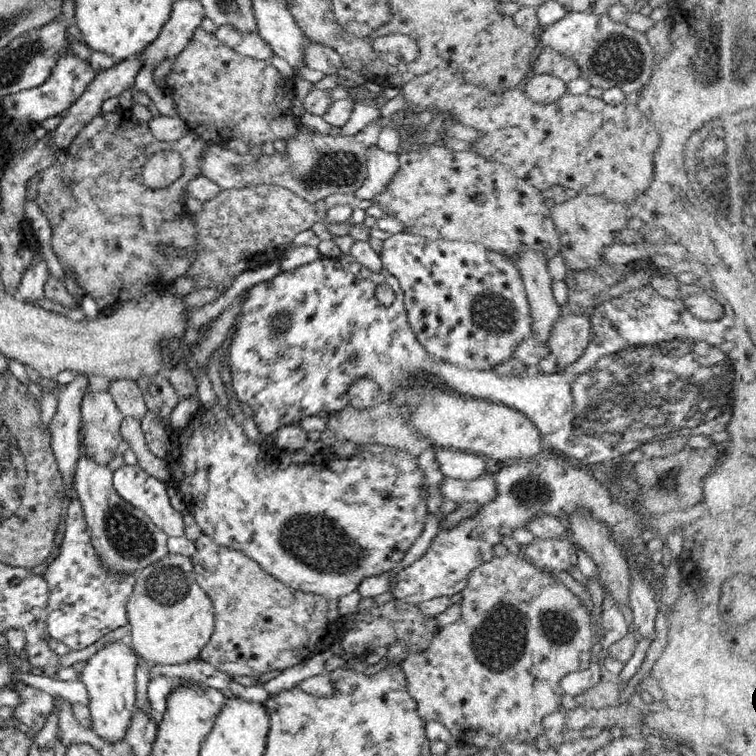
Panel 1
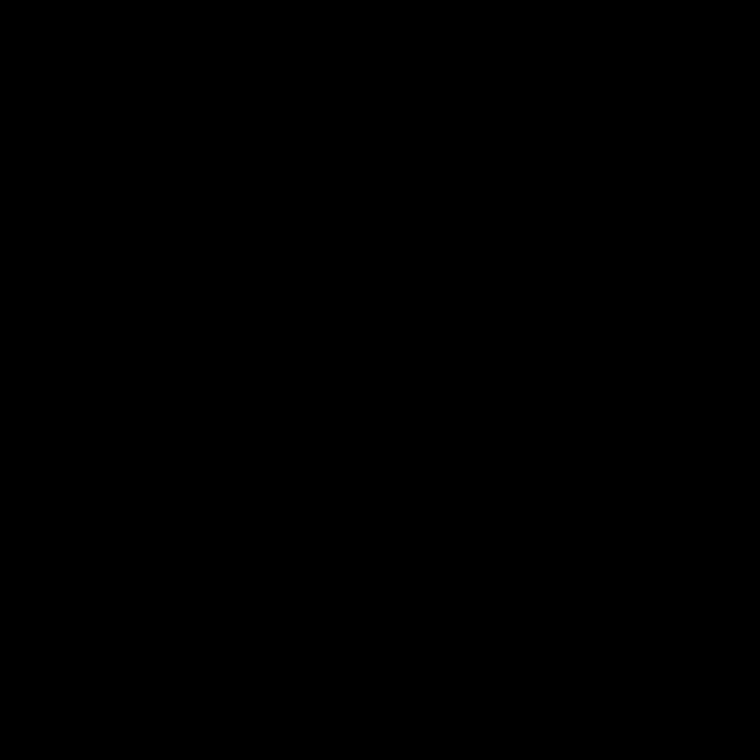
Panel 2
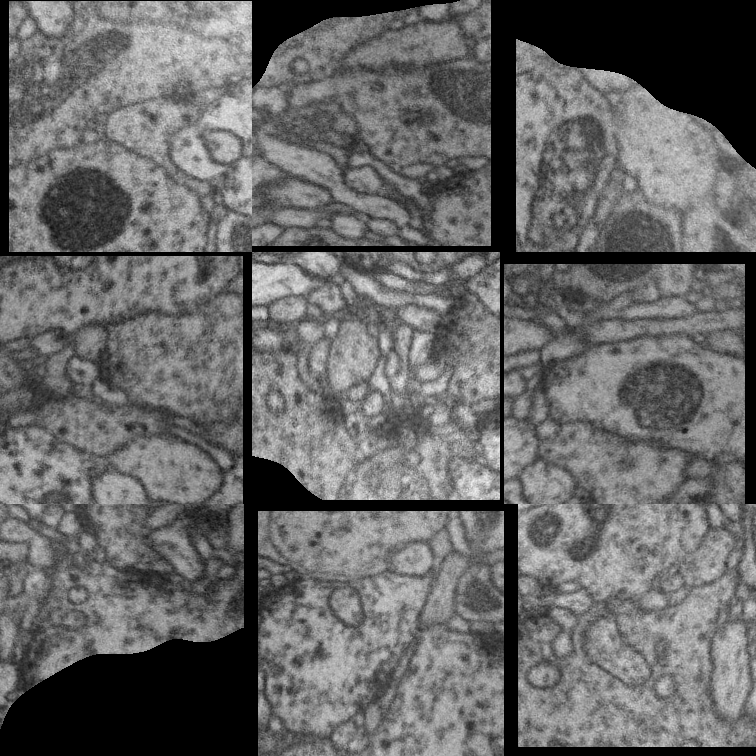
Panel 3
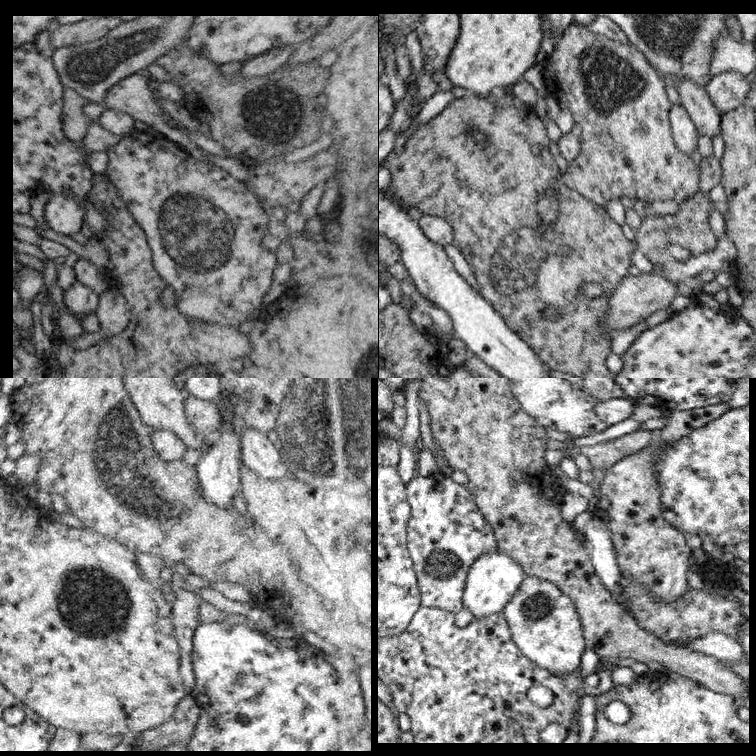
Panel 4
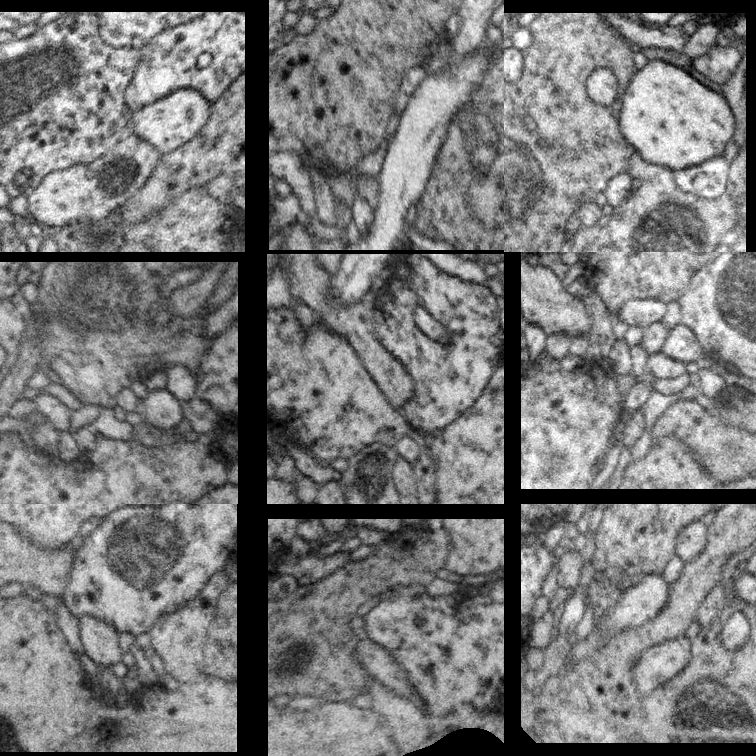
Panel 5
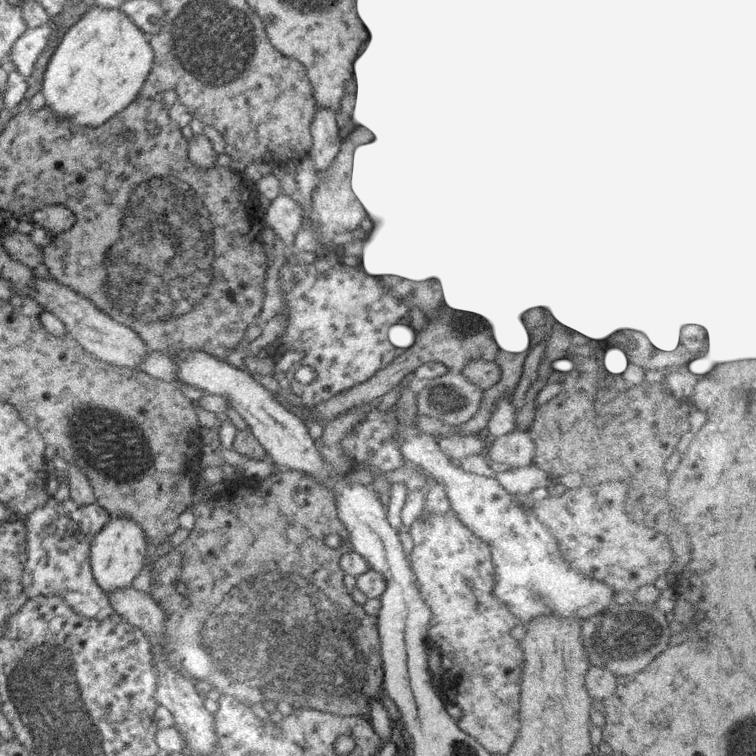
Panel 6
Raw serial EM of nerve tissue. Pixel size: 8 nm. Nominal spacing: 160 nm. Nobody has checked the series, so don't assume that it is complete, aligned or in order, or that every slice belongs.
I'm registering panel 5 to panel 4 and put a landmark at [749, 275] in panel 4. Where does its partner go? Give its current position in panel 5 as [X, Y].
[538, 371]

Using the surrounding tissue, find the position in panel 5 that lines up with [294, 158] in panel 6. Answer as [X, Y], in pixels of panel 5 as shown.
[592, 283]

